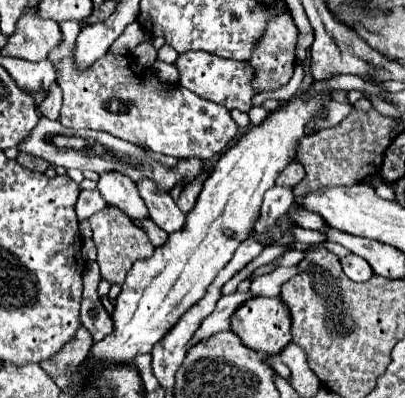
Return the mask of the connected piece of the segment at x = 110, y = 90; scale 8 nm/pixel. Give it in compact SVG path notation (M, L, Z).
M62 21L58 25L60 25L62 41L58 47L54 47L50 51L48 59L56 67L58 85L64 91L64 103L62 103L62 111L60 111L60 119L58 119L64 127L70 127L76 131L78 129L100 129L122 141L140 145L154 153L170 155L176 159L178 157L210 159L210 157L218 155L222 149L226 149L226 145L238 135L238 125L234 123L234 119L230 117L230 111L226 107L220 107L206 99L198 99L198 95L194 95L192 91L188 91L186 87L182 87L178 83L160 81L152 69L134 63L134 59L130 55L114 55L108 51L106 55L96 59L86 69L78 69L74 65L74 45L76 45L76 38L81 27L74 21Z

